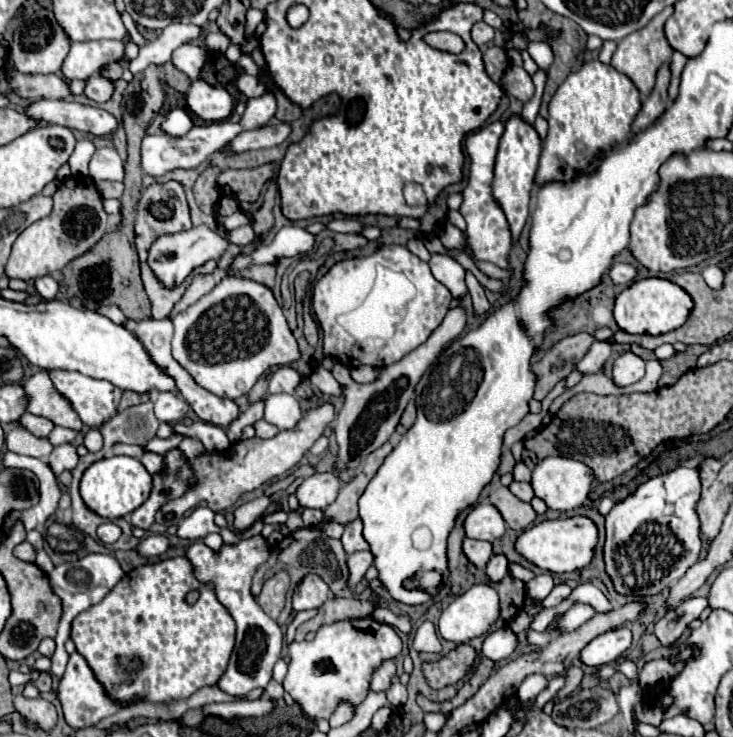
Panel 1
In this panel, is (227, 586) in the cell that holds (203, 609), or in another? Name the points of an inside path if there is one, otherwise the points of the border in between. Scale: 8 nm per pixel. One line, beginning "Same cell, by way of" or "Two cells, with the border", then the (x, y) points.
Two cells, with the border (185, 555), (194, 565), (196, 578), (200, 582), (213, 585), (218, 600), (228, 608), (233, 621), (236, 622), (235, 646), (230, 657)

